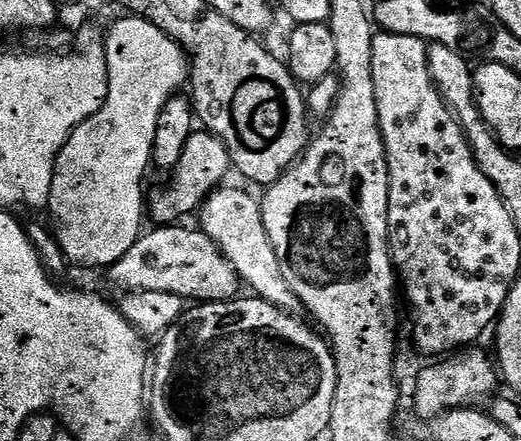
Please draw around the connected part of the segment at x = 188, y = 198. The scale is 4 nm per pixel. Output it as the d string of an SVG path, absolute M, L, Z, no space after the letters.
M195 129L191 132L180 160L177 161L174 170L170 172L167 187L160 191L150 192L149 195L149 219L155 225L175 225L186 215L191 215L200 210L207 202L208 195L216 190L224 182L227 174L232 174L233 164L231 154L225 144L217 136L212 135L206 129Z

